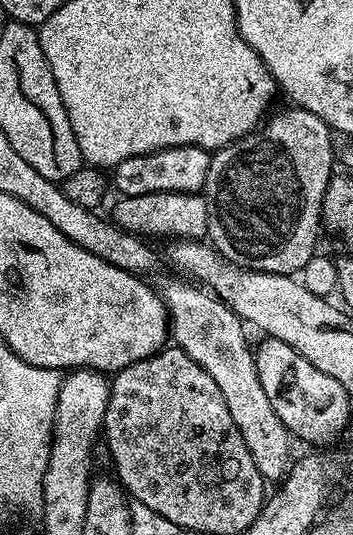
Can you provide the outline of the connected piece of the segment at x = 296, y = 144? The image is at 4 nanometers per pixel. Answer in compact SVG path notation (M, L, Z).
M287 105L284 111L273 115L266 120L263 135L244 135L212 154L205 188L209 213L206 238L224 259L239 267L295 277L317 255L315 246L321 232L325 189L336 170L335 147L331 144L333 131L317 113L309 113L304 107Z

